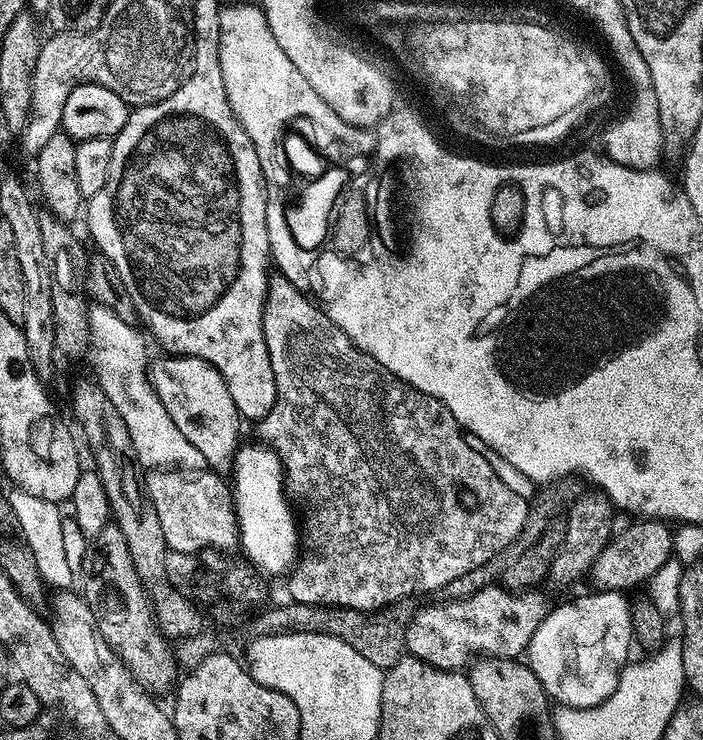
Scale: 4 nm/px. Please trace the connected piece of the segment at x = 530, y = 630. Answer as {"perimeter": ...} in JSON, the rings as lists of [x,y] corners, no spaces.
{"perimeter":[[[493,586],[478,592],[465,600],[444,602],[442,606],[421,607],[406,630],[405,646],[409,656],[416,656],[435,668],[447,672],[464,670],[473,663],[474,658],[493,660],[515,660],[523,657],[528,650],[528,643],[544,620],[546,607],[539,591],[529,590],[519,594],[508,591],[503,586]]]}

